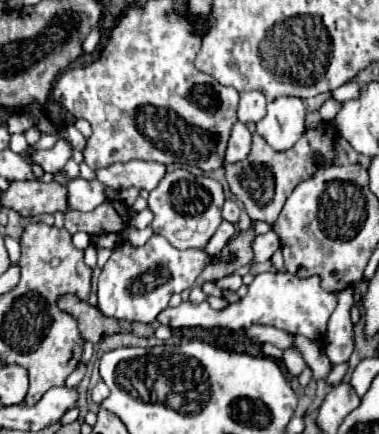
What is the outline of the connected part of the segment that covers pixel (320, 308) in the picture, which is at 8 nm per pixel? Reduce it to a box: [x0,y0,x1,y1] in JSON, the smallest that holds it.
[156,273,336,339]

